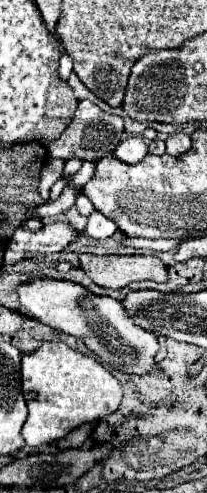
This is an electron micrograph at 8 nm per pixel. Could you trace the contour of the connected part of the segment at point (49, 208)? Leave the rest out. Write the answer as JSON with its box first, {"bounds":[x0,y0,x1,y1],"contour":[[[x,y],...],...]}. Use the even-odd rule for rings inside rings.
{"bounds":[27,187,75,219],"contour":[[[67,187],[59,199],[47,201],[45,205],[35,207],[33,213],[27,213],[27,215],[29,215],[29,219],[33,219],[33,217],[57,217],[59,213],[67,211],[73,203],[75,203],[75,191],[71,187]]]}

